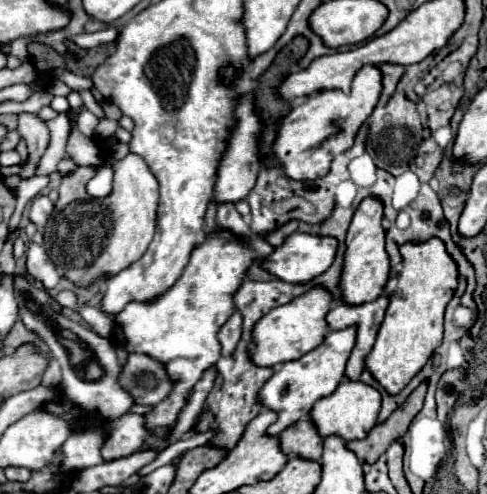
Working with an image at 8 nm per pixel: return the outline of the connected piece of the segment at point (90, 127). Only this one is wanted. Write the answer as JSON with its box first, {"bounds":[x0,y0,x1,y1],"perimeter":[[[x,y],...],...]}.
{"bounds":[82,109,98,137],"perimeter":[[[82,109],[82,133],[90,137],[94,133],[96,125],[98,125],[98,117],[94,113],[90,113],[88,109]]]}

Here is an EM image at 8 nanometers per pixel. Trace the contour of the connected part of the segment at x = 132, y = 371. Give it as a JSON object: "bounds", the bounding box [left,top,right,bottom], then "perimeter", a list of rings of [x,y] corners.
{"bounds":[120,355,170,405],"perimeter":[[[128,355],[128,361],[122,363],[120,387],[140,405],[158,405],[170,395],[170,379],[166,379],[166,371],[162,371],[162,367],[148,355]]]}

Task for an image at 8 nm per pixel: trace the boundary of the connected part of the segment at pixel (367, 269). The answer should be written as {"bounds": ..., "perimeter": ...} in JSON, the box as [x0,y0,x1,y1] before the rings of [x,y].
{"bounds":[338,197,390,305],"perimeter":[[[368,197],[358,205],[344,241],[346,251],[344,251],[342,275],[338,287],[342,291],[342,301],[346,305],[362,305],[382,295],[390,271],[390,261],[384,249],[384,237],[386,231],[382,231],[382,203],[378,199]]]}

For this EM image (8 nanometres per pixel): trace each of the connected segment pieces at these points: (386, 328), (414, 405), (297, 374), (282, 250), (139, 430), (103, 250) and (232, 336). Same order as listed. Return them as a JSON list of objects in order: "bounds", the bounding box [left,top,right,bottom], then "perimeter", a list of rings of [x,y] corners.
[{"bounds":[364,237,458,395],"perimeter":[[[432,237],[426,243],[406,243],[400,247],[402,271],[398,285],[388,295],[388,307],[376,343],[364,359],[366,369],[390,395],[398,395],[414,375],[428,363],[434,349],[442,343],[444,307],[454,295],[458,271],[440,239]]]},{"bounds":[346,383,426,463],"perimeter":[[[422,383],[418,389],[414,389],[410,393],[410,397],[406,399],[404,405],[400,405],[390,417],[388,421],[376,425],[364,439],[358,439],[358,441],[348,441],[346,447],[350,451],[354,451],[354,455],[362,461],[362,463],[374,463],[378,457],[384,455],[386,447],[390,443],[394,443],[396,439],[400,439],[412,419],[418,415],[418,411],[422,409],[422,403],[424,403],[424,395],[426,395],[426,383]]]},{"bounds":[258,327,354,437],"perimeter":[[[354,327],[342,331],[330,331],[328,335],[324,335],[322,345],[318,345],[314,351],[308,351],[298,361],[282,363],[280,369],[274,371],[274,375],[264,383],[264,387],[258,393],[260,405],[268,407],[278,415],[276,423],[272,423],[266,429],[266,435],[272,437],[280,435],[286,427],[298,423],[302,417],[308,417],[312,405],[318,399],[328,397],[338,387],[338,383],[344,379],[344,367],[352,347],[354,347]]]},{"bounds":[262,233,336,285],"perimeter":[[[292,233],[284,239],[282,245],[278,245],[268,257],[262,259],[262,269],[270,275],[278,277],[280,281],[292,283],[292,285],[306,285],[308,281],[322,275],[334,261],[336,255],[336,239],[326,239],[318,235],[306,235],[306,233]]]},{"bounds":[102,415,146,461],"perimeter":[[[122,415],[118,423],[110,423],[110,435],[102,447],[102,457],[106,461],[132,455],[140,449],[142,439],[146,439],[146,427],[142,427],[142,415]]]},{"bounds":[44,153,158,287],"perimeter":[[[130,153],[122,161],[114,163],[114,191],[104,199],[92,199],[86,193],[86,183],[96,175],[96,171],[98,167],[78,167],[72,175],[62,179],[58,187],[60,197],[56,201],[56,209],[44,229],[44,245],[50,259],[56,263],[64,277],[82,287],[102,279],[102,275],[110,275],[110,271],[122,271],[122,267],[128,267],[134,263],[134,259],[138,259],[138,255],[142,255],[142,251],[146,251],[154,235],[158,207],[158,181],[154,175],[150,175],[150,169],[138,155]]]},{"bounds":[218,313,242,357],"perimeter":[[[232,313],[226,325],[220,328],[218,339],[221,344],[221,355],[230,357],[234,353],[234,347],[238,345],[238,339],[242,335],[242,317],[238,313]]]}]

